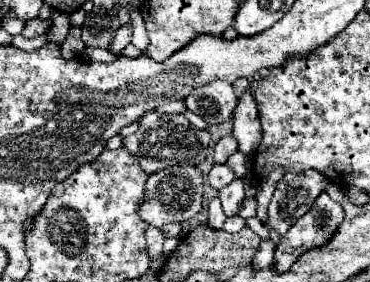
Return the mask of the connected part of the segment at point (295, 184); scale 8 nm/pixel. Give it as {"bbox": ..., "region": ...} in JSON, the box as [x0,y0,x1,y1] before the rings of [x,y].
{"bbox":[268,170,328,234],"region":[[[308,170],[304,174],[286,174],[270,200],[268,206],[268,228],[286,234],[286,230],[302,216],[314,200],[326,190],[328,178],[318,170]]]}

